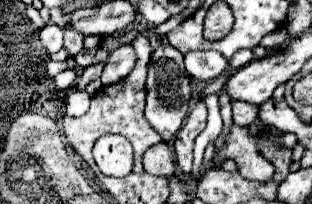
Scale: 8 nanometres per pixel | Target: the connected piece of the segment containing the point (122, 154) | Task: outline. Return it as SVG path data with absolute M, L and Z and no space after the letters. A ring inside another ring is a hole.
M104 134L94 146L94 160L102 174L122 178L132 170L130 142L118 134Z

